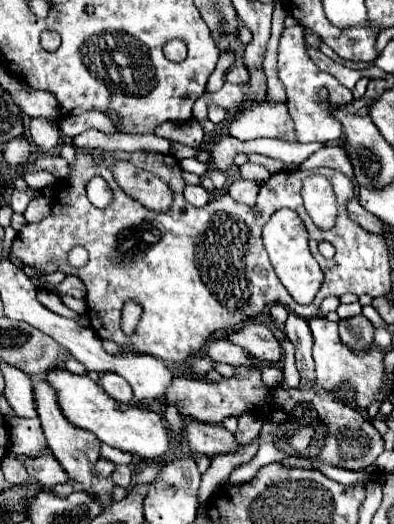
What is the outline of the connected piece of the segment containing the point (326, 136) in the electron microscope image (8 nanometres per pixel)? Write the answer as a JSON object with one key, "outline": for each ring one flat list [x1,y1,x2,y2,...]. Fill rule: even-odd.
{"outline":[[292,27,292,29,282,31,280,47,278,47,278,77,286,87,288,111,294,119,294,125,296,125,296,141,298,143,312,143,312,141,324,143,324,141,334,141,334,139,342,137,342,127,330,115,330,109,350,103,352,93,344,85,340,85,336,77,320,71,318,65,312,63,312,59,306,53,304,41,302,41,302,27],[322,87,326,87,330,93,328,101,322,101,318,97,318,91]]}

